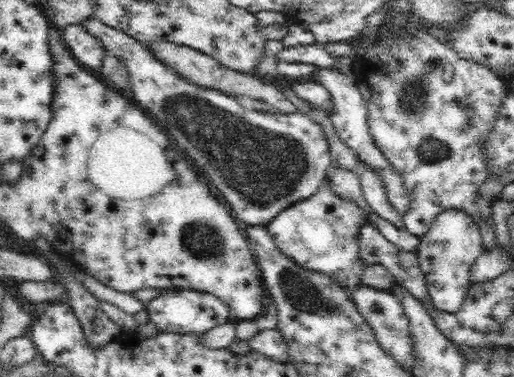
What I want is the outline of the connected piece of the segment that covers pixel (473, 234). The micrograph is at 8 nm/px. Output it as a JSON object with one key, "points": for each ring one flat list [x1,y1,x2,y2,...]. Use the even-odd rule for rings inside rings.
{"points":[[455,208,438,214,431,228,420,238,416,250,418,264,435,308,449,313,461,309,472,286,472,267,483,249,482,234,473,215]]}

